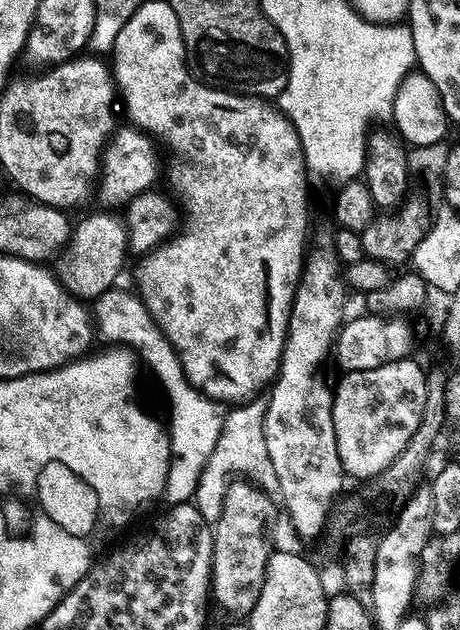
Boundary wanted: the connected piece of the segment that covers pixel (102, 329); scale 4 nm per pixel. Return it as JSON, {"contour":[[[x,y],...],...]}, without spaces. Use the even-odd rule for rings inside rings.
{"contour":[[[117,285],[102,293],[91,304],[90,318],[94,331],[112,345],[123,345],[131,349],[156,374],[162,390],[168,394],[168,419],[166,430],[172,446],[170,469],[166,473],[166,485],[163,498],[169,499],[169,504],[189,502],[198,489],[198,477],[202,477],[202,469],[206,469],[206,461],[210,461],[210,453],[214,453],[214,445],[218,445],[218,433],[222,433],[222,425],[226,414],[223,403],[217,403],[209,395],[204,395],[186,377],[170,341],[158,329],[154,317],[140,300],[140,296],[131,290],[123,291],[123,286]]]}

